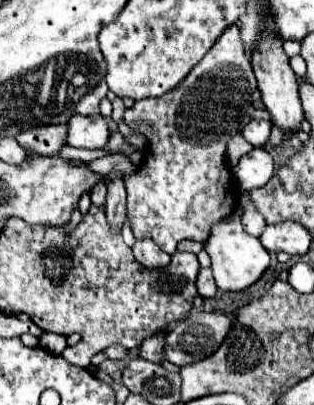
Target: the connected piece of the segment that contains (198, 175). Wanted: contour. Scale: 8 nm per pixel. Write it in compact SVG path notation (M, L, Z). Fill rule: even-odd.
M230 25L210 47L206 57L186 75L178 89L172 89L162 97L136 101L134 107L126 111L124 123L128 125L134 125L134 121L150 121L150 125L158 125L158 133L150 133L148 137L148 153L142 167L124 179L128 191L128 219L132 223L134 237L152 237L168 255L172 255L184 239L206 241L210 225L234 213L236 183L224 161L224 153L230 137L240 131L240 121L252 105L254 91L256 77L252 73L250 59L242 49L238 27Z

